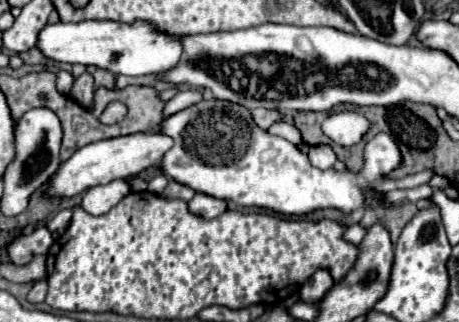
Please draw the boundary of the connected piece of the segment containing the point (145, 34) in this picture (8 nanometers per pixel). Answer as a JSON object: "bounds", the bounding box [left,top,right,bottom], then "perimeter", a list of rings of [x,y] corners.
{"bounds":[35,21,181,75],"perimeter":[[[81,21],[81,23],[55,23],[45,25],[37,33],[35,49],[53,61],[97,65],[115,75],[149,75],[171,69],[181,57],[179,37],[167,33],[153,33],[145,21],[133,25],[117,25],[115,21]]]}

